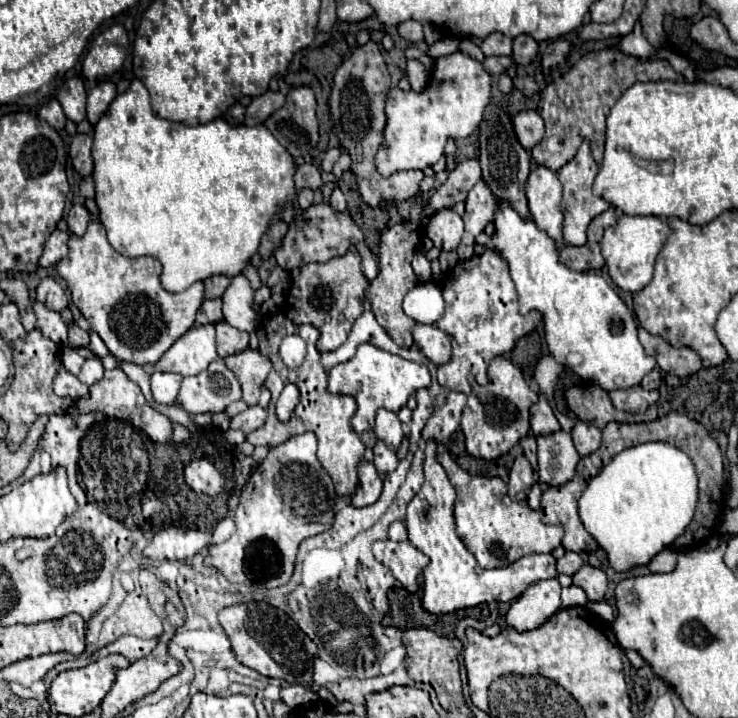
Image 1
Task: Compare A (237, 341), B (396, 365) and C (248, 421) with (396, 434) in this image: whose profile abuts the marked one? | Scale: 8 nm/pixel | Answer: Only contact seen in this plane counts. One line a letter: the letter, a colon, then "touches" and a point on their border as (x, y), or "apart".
A: apart
B: touches (384, 409)
C: apart

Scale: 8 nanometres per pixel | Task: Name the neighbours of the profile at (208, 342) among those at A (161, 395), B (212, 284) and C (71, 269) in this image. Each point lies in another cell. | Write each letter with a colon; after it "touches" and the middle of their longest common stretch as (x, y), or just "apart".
A: touches (170, 371)
B: apart
C: touches (172, 344)

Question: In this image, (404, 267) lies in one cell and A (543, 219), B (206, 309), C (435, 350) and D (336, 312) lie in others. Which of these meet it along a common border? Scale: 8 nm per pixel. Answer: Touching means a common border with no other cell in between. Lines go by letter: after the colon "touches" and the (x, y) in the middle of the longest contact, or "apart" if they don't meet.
A: apart
B: apart
C: touches (411, 332)
D: touches (367, 289)

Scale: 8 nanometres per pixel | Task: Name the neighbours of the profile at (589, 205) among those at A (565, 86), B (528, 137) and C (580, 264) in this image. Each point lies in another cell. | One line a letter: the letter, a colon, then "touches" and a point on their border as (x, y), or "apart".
A: touches (577, 151)
B: apart
C: touches (587, 229)

